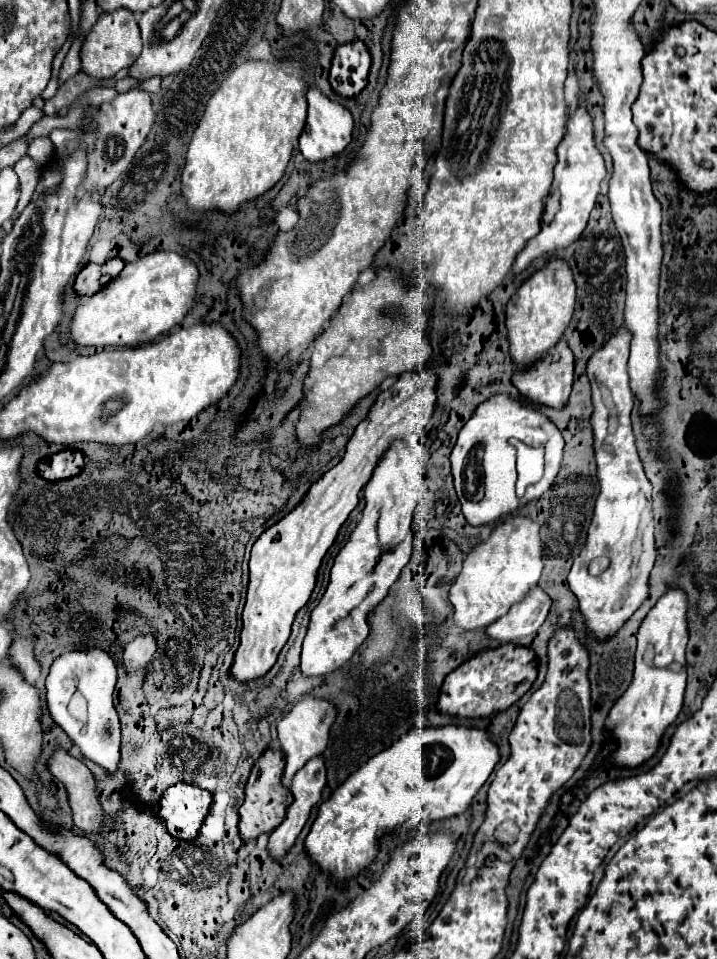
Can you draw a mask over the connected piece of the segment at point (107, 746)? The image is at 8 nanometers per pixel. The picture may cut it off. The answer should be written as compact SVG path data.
M101 649L73 651L55 659L51 665L47 687L47 711L57 725L79 747L81 755L103 767L109 775L115 775L121 749L121 723L113 705L113 689L117 681L117 669L113 659Z

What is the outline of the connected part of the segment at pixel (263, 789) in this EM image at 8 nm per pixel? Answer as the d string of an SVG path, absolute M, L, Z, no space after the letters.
M265 751L263 757L255 763L251 777L247 781L247 787L245 787L245 801L239 809L239 833L245 843L257 841L257 837L263 833L271 833L283 821L285 811L293 801L291 791L285 789L281 783L283 767L285 767L283 755L273 753L273 751Z

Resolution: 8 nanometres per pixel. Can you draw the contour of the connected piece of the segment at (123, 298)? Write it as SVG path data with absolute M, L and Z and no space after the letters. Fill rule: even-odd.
M153 251L127 265L121 257L113 257L103 265L87 263L75 279L75 291L91 297L77 307L71 321L71 337L79 345L93 347L135 347L151 343L181 323L191 311L197 295L197 283L197 265L173 251ZM103 285L105 289L101 289Z

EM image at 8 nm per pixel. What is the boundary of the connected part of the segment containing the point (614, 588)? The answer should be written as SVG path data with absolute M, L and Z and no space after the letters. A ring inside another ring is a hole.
M619 327L617 333L613 333L613 337L605 341L605 345L601 345L587 361L587 375L593 387L593 451L601 491L589 525L587 543L575 557L567 581L579 601L589 631L597 639L611 637L643 603L649 593L647 579L657 555L653 537L651 483L645 477L631 429L633 391L627 373L629 343L631 333L625 327ZM597 557L607 557L611 563L601 575L591 575L589 565Z

